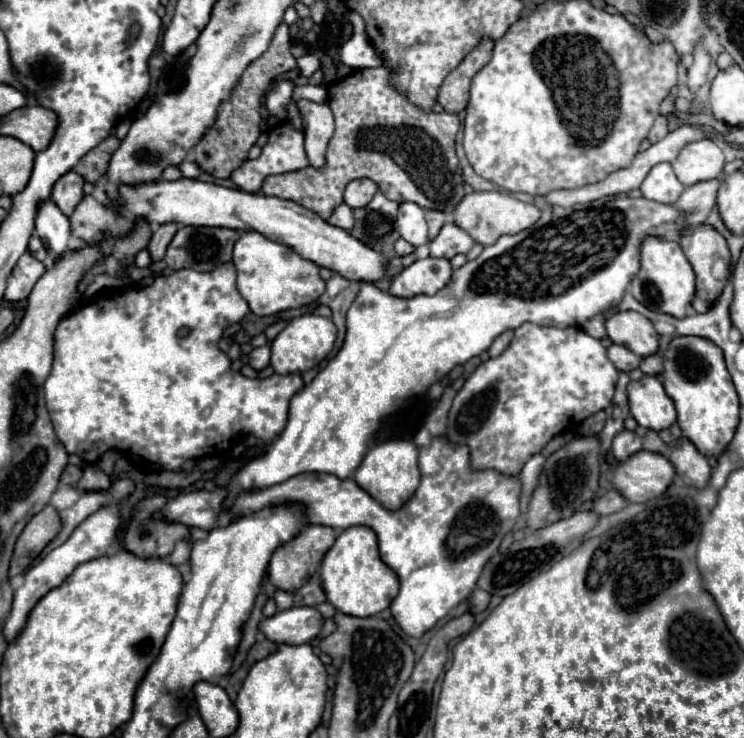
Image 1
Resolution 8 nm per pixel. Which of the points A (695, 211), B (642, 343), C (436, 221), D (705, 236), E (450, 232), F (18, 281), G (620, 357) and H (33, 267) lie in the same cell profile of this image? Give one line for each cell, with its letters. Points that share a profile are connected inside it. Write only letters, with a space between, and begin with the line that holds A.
A
B
C
D
E
F H
G

